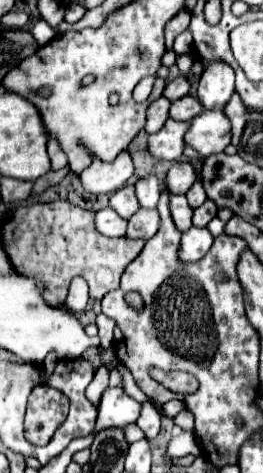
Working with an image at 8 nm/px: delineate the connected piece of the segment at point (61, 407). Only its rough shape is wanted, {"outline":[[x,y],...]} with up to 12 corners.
{"outline":[[36,385],[26,409],[26,435],[46,445],[68,415],[58,389]]}

